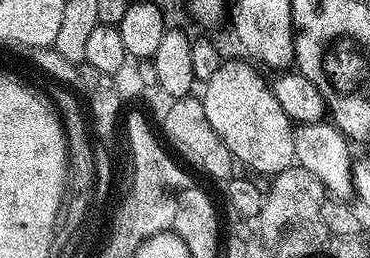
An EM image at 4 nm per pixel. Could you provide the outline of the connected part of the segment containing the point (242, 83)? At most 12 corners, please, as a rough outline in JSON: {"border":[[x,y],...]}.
{"border":[[222,61],[200,99],[254,175],[294,165],[293,132],[254,65]]}

